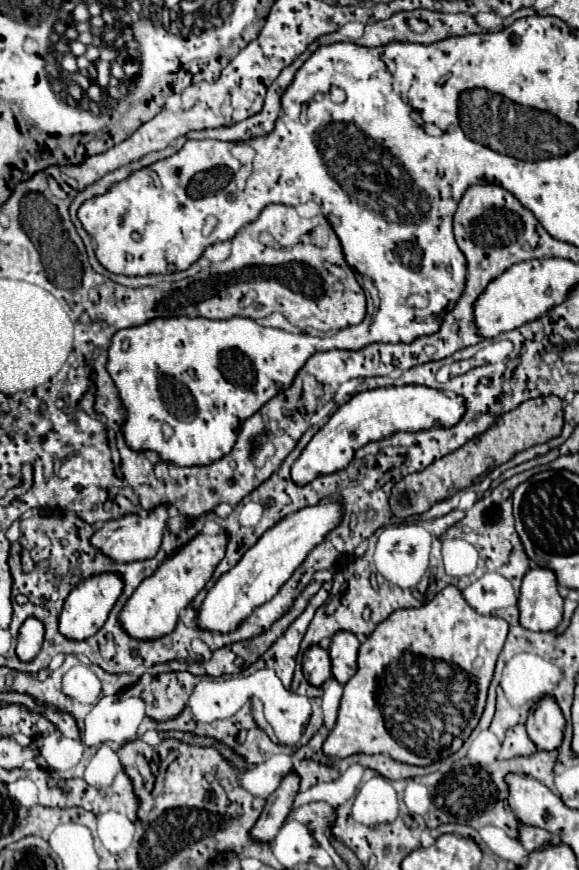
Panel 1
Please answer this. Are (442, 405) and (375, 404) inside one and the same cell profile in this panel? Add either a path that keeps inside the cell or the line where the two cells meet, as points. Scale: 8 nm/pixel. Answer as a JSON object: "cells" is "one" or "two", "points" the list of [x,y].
{"cells":"one","points":[[409,393]]}

